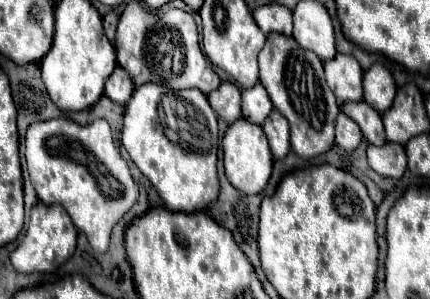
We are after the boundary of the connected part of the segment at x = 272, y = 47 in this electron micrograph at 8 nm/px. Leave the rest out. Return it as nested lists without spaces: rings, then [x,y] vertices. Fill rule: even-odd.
[[[269,34],[267,44],[259,54],[259,70],[259,80],[265,86],[273,106],[289,120],[293,150],[301,158],[313,158],[327,152],[333,146],[333,124],[339,114],[339,104],[325,82],[321,58],[311,54],[311,50],[303,50],[291,36]]]

